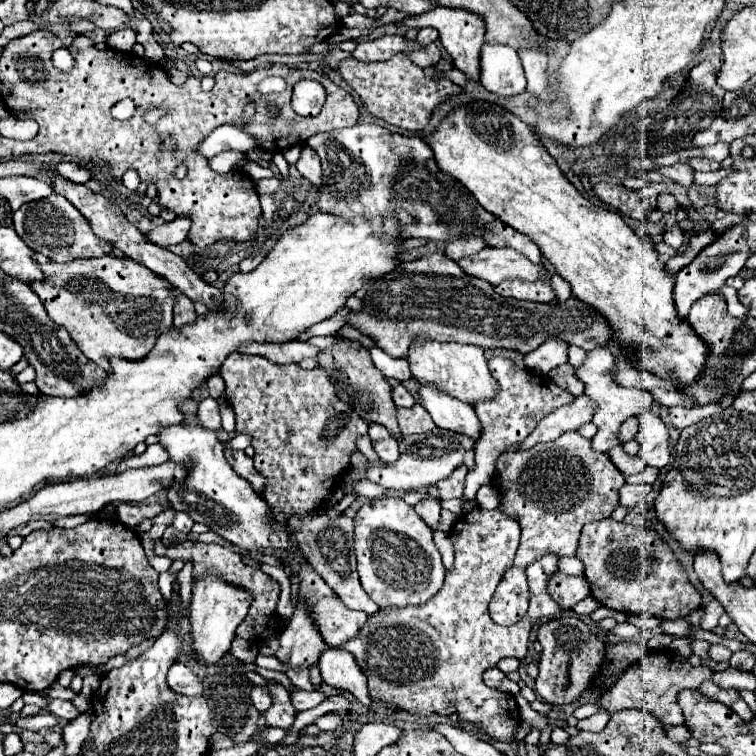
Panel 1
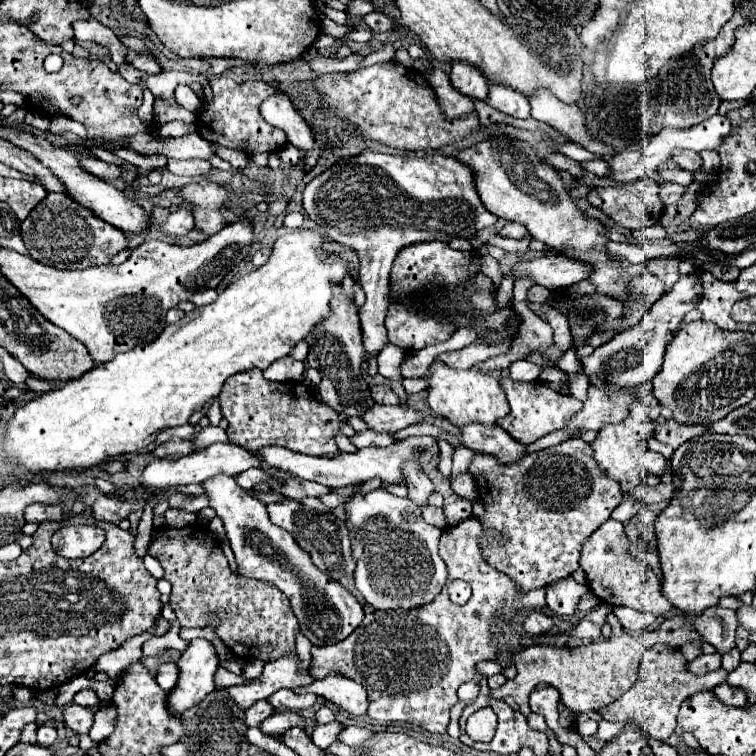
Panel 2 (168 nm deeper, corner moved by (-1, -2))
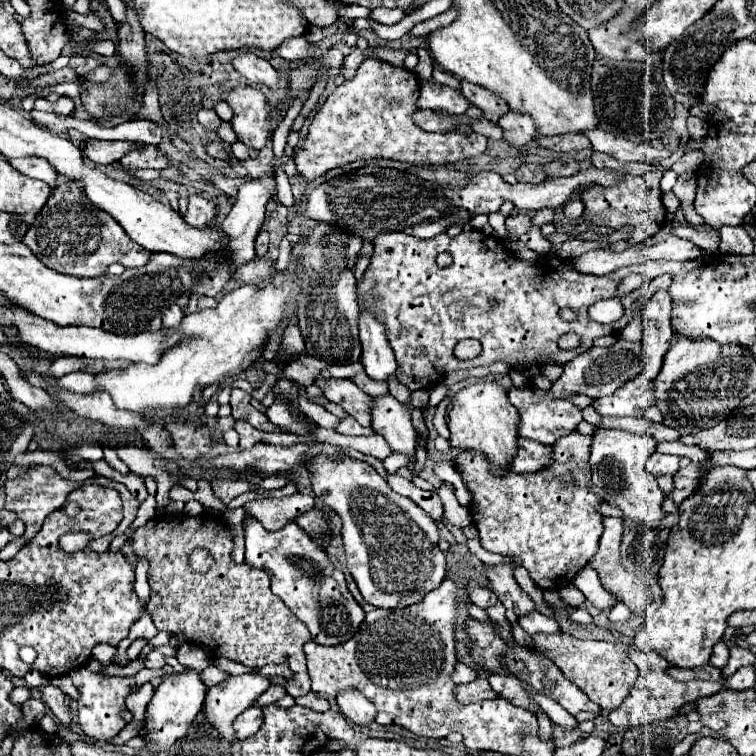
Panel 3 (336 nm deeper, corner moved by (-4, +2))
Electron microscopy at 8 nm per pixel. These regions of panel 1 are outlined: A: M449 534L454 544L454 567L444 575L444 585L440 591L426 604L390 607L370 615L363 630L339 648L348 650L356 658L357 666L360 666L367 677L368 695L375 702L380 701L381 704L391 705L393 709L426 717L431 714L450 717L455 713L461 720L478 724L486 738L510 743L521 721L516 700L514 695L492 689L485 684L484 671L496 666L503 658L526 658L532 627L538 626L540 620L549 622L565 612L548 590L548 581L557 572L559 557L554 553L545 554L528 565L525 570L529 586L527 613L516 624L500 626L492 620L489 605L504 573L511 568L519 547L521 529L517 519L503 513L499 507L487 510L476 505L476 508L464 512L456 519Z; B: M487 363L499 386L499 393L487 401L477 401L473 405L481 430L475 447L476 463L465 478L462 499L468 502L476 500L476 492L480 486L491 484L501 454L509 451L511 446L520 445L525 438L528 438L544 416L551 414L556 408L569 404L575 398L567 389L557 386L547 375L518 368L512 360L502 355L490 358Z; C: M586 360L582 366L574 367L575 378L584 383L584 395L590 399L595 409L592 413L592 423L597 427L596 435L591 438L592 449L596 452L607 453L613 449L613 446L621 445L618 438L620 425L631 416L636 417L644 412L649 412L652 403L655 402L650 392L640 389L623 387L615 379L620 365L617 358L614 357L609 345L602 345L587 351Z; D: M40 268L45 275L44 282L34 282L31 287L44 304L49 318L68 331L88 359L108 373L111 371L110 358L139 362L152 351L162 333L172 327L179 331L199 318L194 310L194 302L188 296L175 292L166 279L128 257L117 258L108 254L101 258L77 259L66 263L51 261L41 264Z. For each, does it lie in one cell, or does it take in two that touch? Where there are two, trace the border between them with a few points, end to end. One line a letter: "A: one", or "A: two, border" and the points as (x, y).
A: one
B: one
C: one
D: two, border (174, 291), (172, 307), (173, 326)

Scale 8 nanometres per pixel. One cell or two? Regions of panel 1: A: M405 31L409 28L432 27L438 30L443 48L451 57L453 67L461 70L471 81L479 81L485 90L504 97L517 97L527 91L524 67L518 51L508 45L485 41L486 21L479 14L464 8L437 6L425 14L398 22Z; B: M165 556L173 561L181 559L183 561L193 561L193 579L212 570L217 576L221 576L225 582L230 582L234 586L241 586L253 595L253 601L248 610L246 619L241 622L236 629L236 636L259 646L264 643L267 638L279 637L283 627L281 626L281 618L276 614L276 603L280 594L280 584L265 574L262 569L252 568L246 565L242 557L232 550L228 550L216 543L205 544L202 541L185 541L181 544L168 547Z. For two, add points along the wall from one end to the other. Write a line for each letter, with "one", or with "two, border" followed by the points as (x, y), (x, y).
A: two, border (484, 40), (480, 46), (479, 80)
B: one

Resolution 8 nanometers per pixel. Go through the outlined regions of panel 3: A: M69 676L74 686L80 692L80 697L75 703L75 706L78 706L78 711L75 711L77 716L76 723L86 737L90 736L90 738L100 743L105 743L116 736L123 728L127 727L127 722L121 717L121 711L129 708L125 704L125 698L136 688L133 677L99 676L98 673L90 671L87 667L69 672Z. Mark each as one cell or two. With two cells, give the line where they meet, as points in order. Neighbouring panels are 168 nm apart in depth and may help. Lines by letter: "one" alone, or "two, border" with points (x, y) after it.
A: one

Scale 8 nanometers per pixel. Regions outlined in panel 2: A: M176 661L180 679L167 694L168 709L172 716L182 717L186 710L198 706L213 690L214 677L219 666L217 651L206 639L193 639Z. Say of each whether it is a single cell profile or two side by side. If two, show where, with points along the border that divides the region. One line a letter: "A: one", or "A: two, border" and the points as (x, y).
A: one

